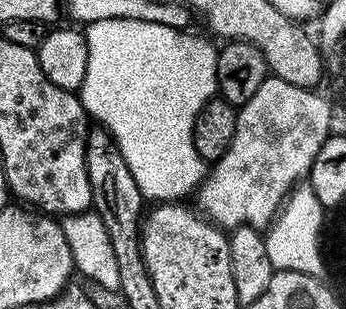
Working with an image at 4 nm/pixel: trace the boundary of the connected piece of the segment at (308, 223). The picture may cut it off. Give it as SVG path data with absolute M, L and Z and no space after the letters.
M302 183L294 187L265 234L268 259L271 260L276 271L300 271L302 274L310 274L316 278L324 275L322 274L324 263L320 255L320 231L324 214L326 214L326 209L318 201L318 197L309 183Z

